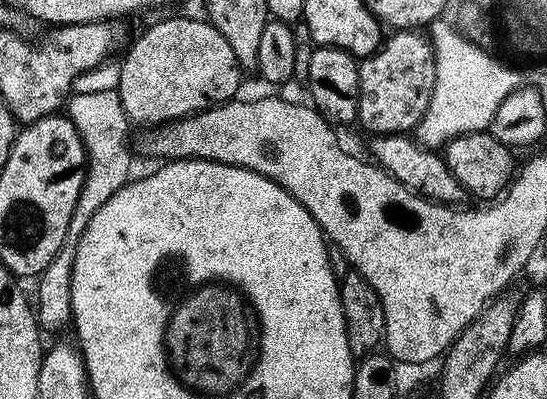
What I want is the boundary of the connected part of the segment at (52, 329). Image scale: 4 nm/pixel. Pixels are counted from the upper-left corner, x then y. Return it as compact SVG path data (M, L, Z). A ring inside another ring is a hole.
M116 88L99 89L97 91L74 92L66 102L65 113L70 121L75 123L79 131L80 138L83 139L86 154L86 171L84 177L83 191L80 192L79 201L76 203L75 211L72 212L71 221L68 224L68 238L64 246L59 251L59 255L44 269L37 279L37 301L35 297L35 312L38 318L38 326L46 333L57 333L72 322L72 313L70 311L70 293L71 293L71 271L73 270L74 251L77 241L90 222L91 216L115 193L115 191L128 184L131 174L131 155L125 143L127 129L131 127L131 122L123 108L122 99L117 93Z

